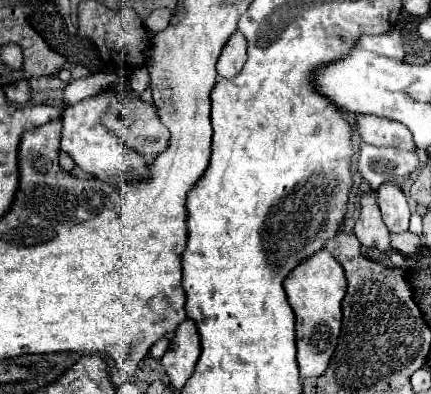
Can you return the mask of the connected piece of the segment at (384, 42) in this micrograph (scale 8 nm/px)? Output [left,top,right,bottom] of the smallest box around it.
[357,29,405,59]

